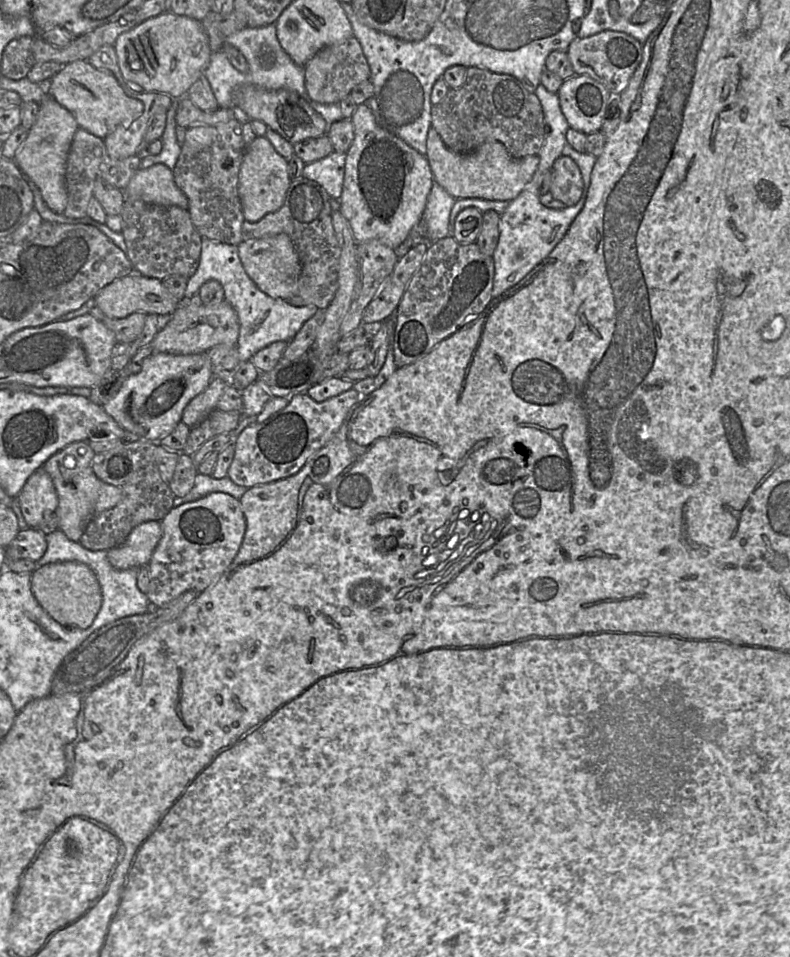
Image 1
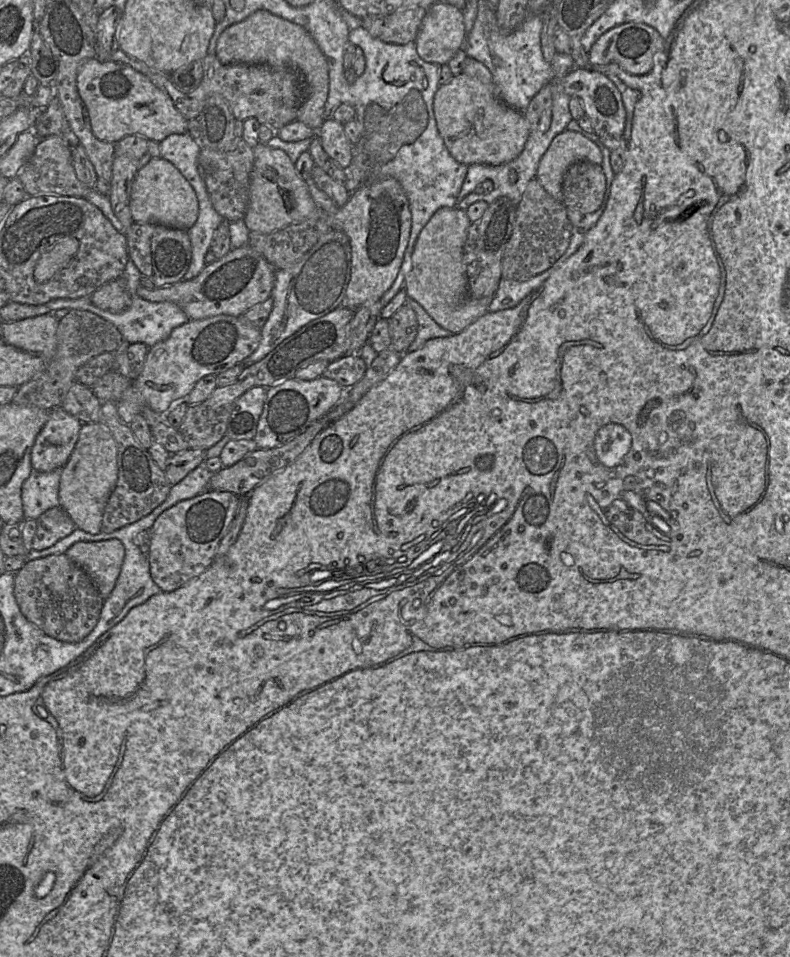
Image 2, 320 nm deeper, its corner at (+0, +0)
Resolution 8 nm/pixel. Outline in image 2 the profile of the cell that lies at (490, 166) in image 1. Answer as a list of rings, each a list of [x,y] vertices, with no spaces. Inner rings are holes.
[[[464,73],[454,75],[450,81],[438,87],[433,100],[436,125],[451,156],[465,165],[501,165],[516,159],[524,149],[530,134],[530,125],[524,115],[505,104],[498,96],[495,84],[484,84]]]

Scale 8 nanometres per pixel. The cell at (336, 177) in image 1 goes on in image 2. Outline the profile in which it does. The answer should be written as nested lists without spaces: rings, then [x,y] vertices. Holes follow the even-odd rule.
[[[332,117],[326,118],[317,132],[325,152],[343,169],[347,169],[353,157],[353,146],[349,142],[344,125]]]

